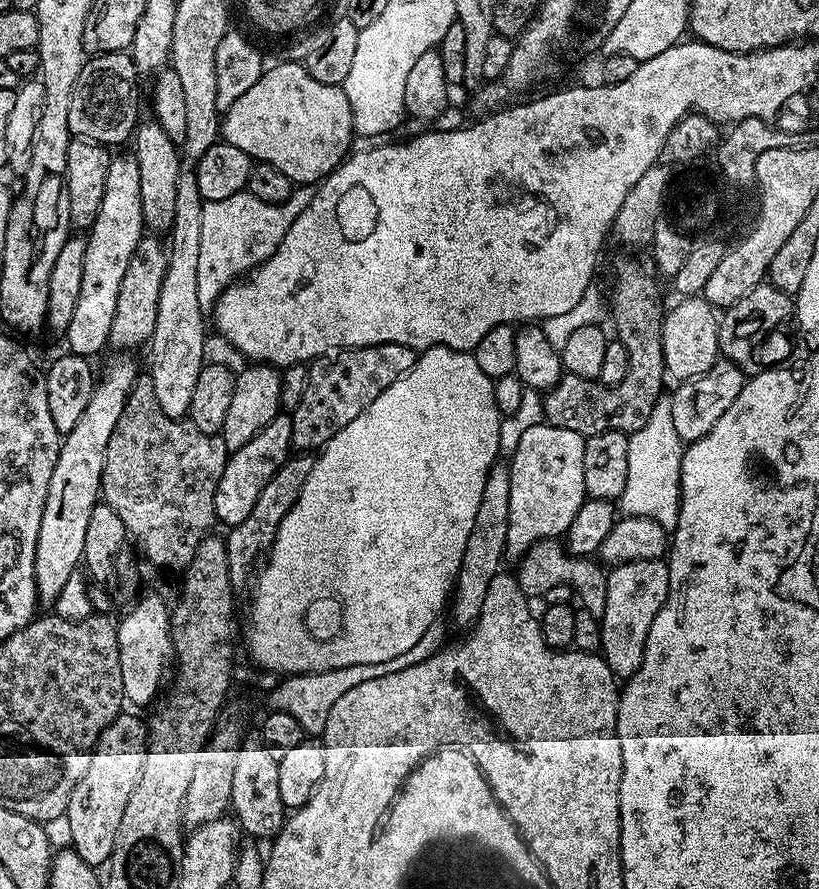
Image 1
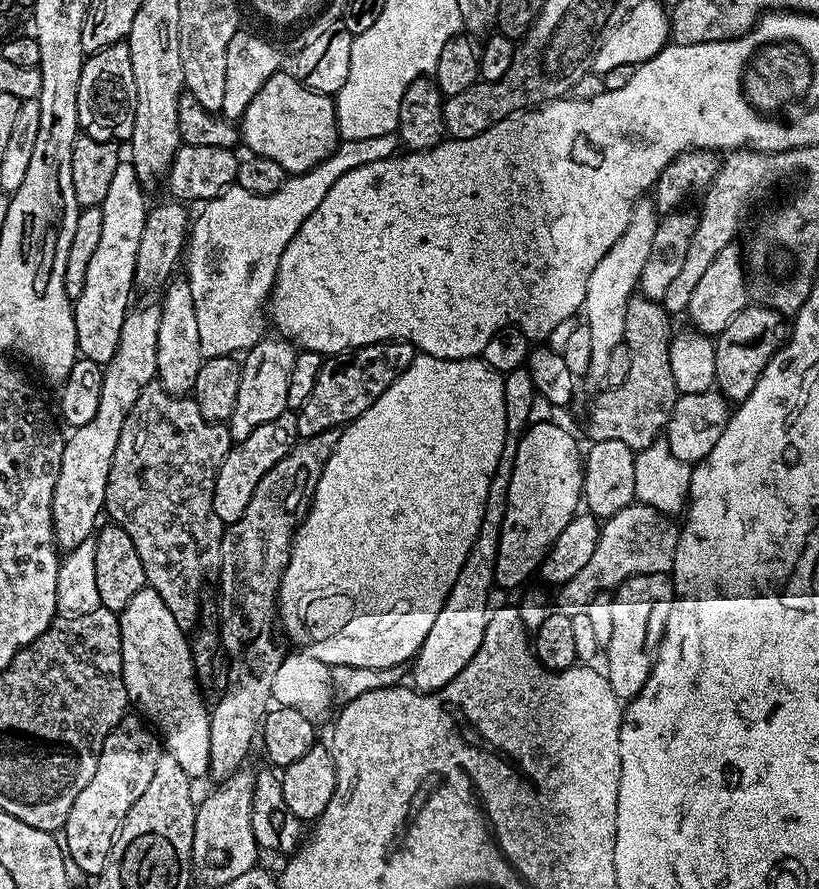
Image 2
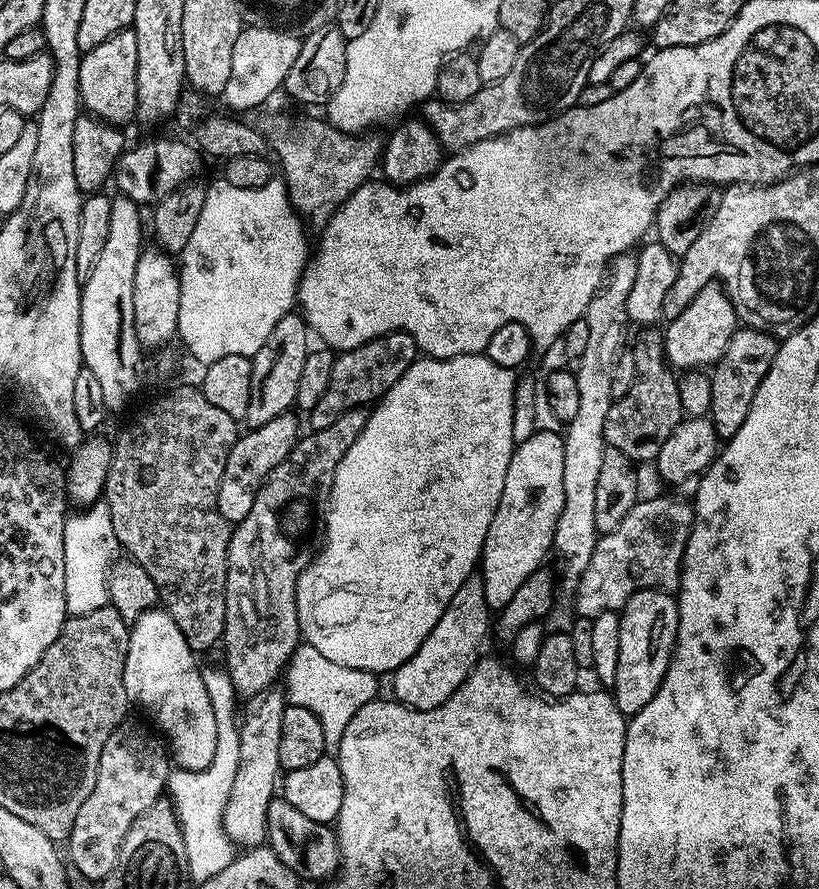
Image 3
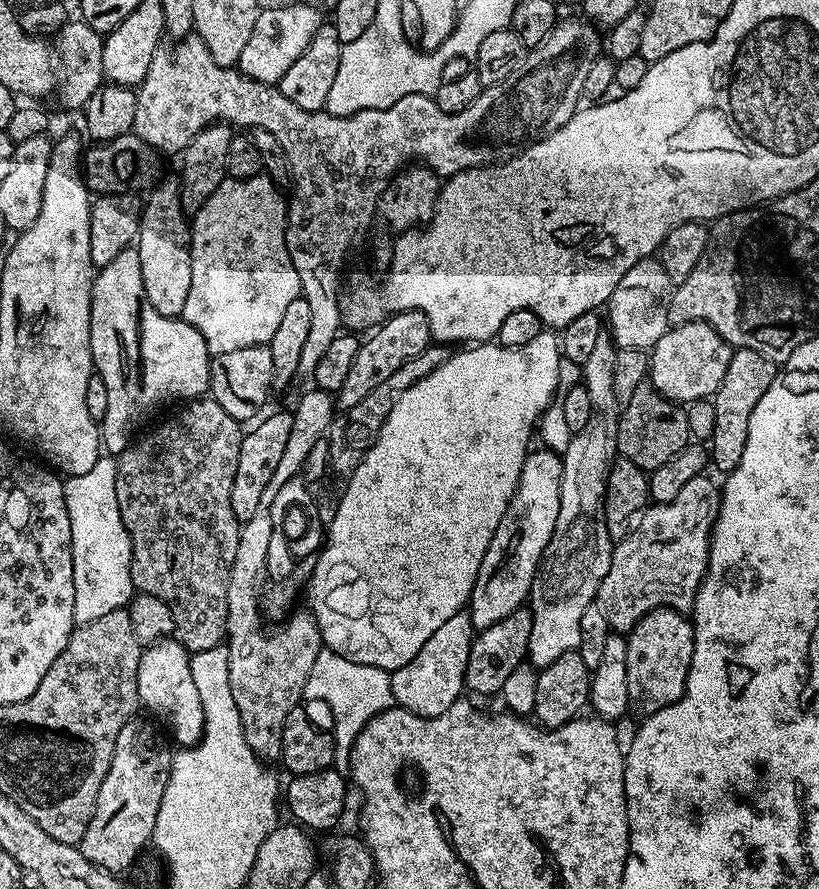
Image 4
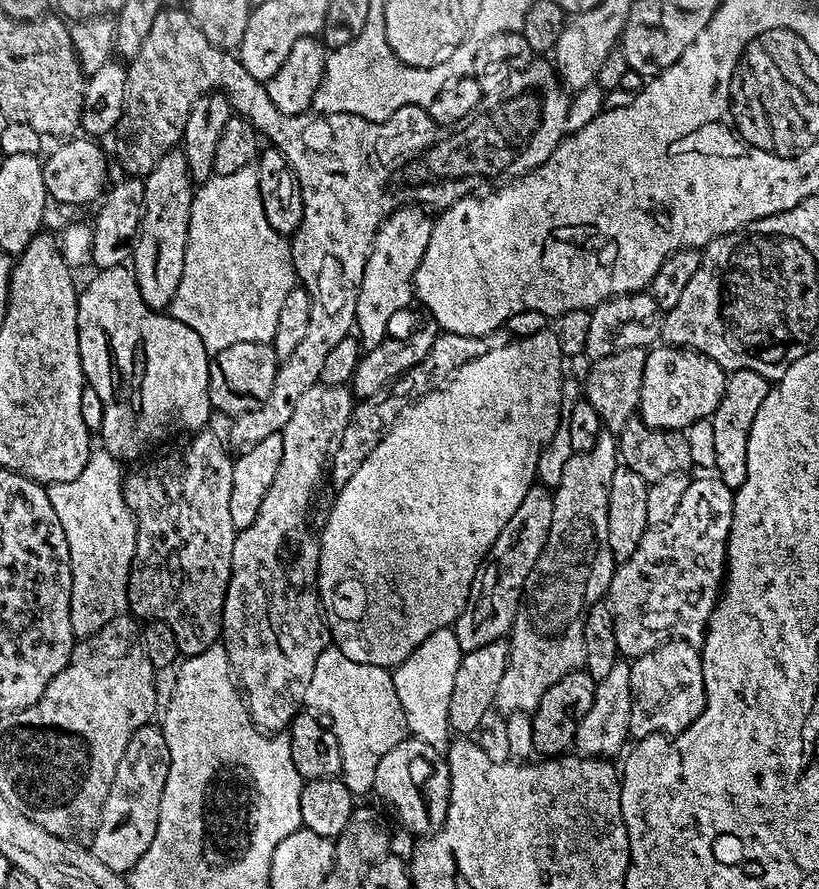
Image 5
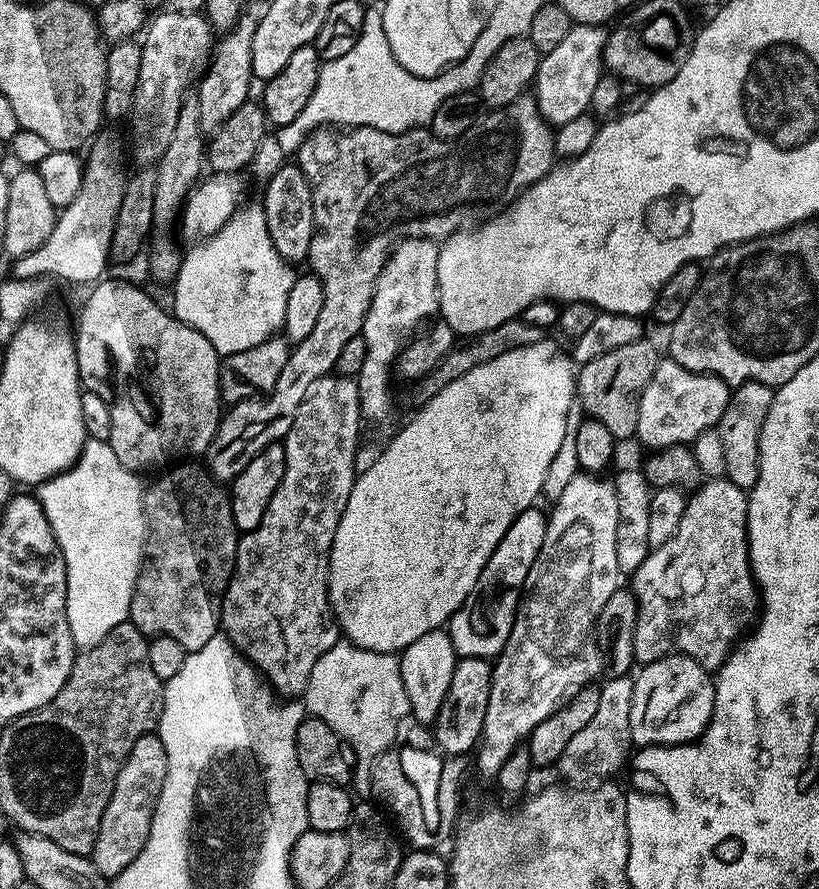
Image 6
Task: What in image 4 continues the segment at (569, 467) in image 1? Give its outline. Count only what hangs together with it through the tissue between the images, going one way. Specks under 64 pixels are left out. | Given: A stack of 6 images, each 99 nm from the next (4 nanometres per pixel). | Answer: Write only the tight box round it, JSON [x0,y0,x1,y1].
[466,446,564,629]

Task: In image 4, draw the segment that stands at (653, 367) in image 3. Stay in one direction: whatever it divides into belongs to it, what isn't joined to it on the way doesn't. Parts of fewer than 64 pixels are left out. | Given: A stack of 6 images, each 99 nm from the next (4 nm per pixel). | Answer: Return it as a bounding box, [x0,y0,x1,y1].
[616,382,690,470]

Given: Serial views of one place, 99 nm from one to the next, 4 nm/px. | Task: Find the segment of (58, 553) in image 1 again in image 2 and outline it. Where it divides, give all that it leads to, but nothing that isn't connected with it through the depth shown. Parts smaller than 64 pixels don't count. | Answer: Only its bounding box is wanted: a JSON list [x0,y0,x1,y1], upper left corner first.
[52,302,160,549]

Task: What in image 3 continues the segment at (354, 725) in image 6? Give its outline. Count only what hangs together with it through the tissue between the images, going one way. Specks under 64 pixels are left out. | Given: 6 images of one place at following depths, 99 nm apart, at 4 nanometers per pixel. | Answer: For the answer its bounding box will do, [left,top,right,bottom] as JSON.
[286,642,377,754]

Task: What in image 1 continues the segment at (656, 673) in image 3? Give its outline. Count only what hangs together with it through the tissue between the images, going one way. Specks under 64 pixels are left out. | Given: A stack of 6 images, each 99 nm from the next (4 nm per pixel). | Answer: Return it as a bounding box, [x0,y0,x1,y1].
[599,559,670,682]

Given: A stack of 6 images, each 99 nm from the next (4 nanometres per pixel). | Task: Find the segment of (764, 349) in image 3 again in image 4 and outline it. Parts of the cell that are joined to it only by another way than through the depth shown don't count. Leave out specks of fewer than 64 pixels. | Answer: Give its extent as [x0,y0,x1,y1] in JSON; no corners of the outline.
[710,348,777,474]

